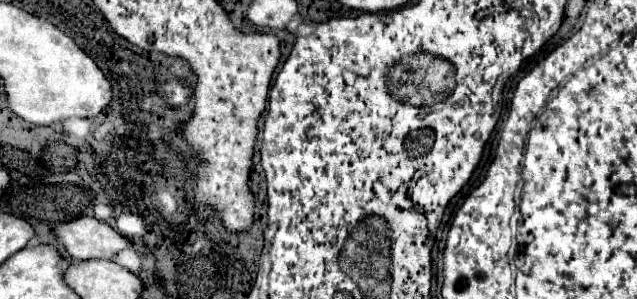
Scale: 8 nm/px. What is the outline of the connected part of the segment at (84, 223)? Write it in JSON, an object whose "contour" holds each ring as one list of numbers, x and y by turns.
{"contour":[[80,216,64,222,56,226,52,234,60,242,64,254,74,260,112,258,116,252,132,248,132,244,116,230,112,230,110,224,100,222,92,216]]}

